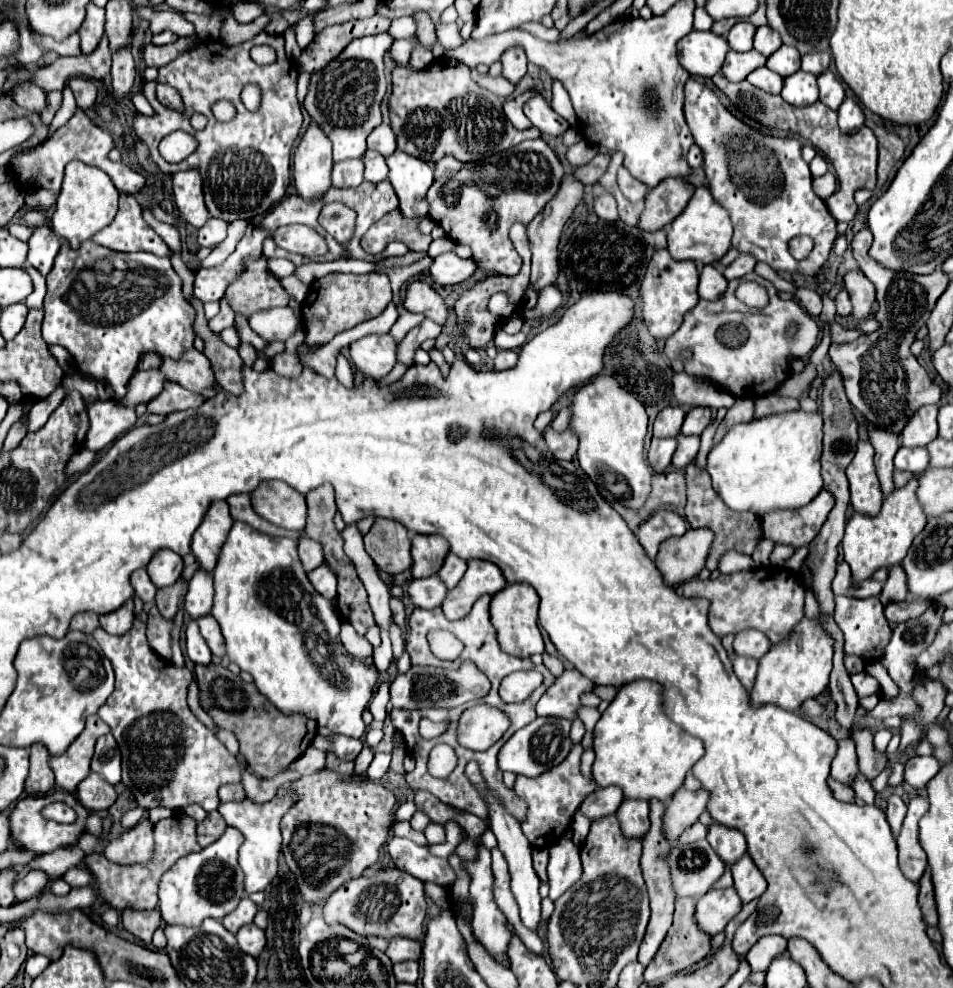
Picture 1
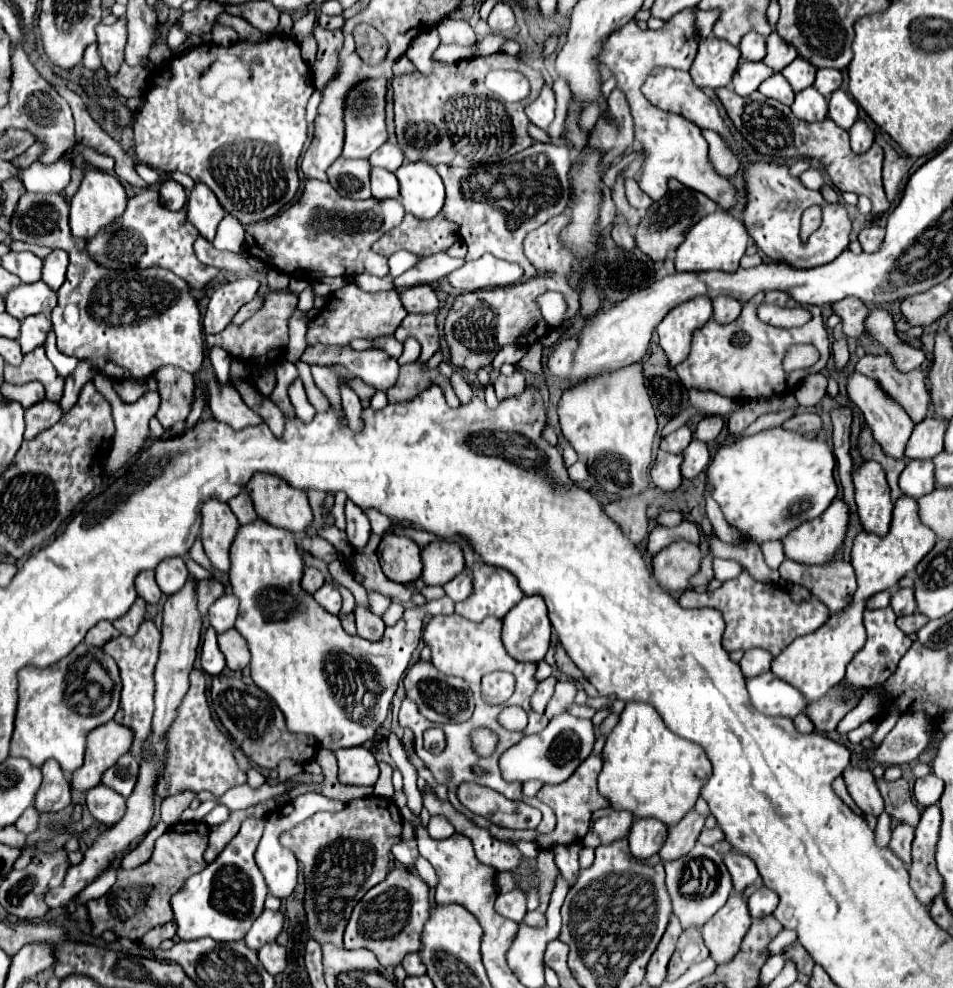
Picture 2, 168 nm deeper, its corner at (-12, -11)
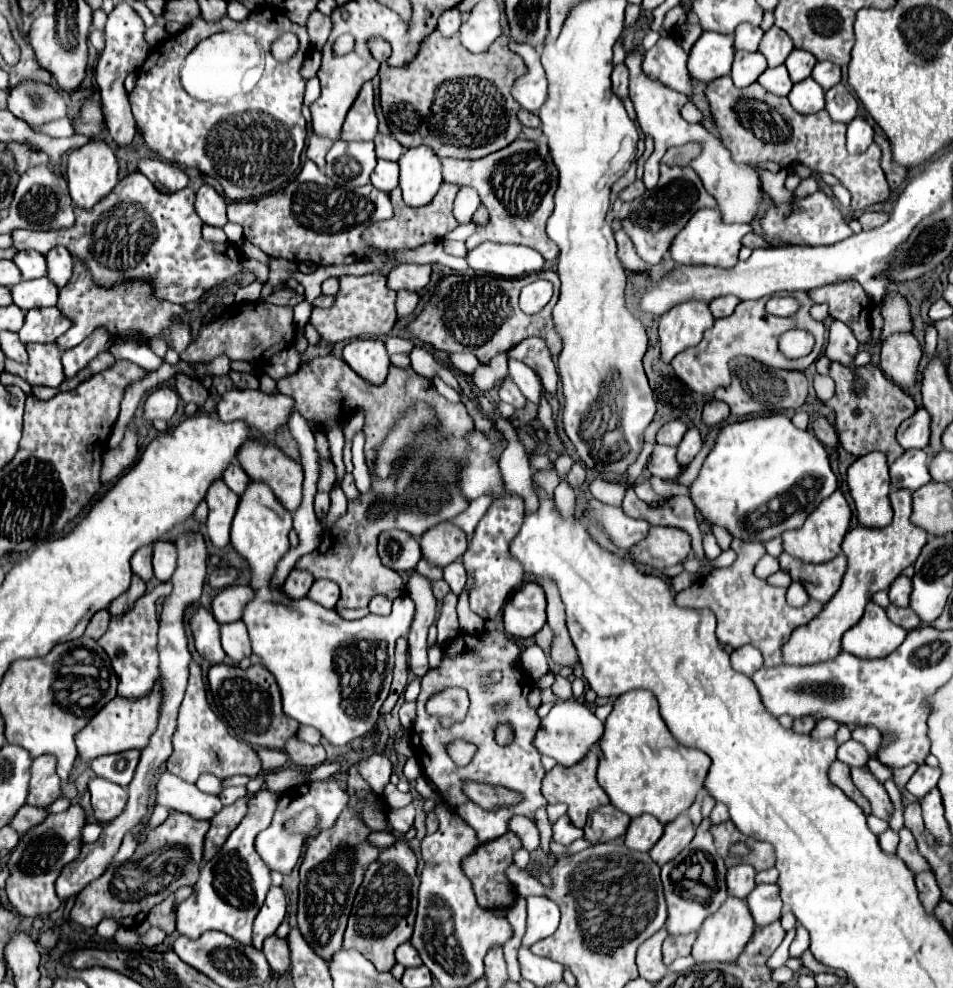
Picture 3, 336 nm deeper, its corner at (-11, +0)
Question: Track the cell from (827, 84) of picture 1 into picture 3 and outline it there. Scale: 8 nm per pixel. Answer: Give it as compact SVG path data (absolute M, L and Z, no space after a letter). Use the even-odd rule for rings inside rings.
M837 84L825 92L825 110L833 120L847 124L857 114L857 100L843 84Z

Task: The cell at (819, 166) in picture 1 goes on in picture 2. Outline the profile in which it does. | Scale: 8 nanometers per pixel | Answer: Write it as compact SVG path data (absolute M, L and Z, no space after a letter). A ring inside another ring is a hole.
M808 169L808 171L804 171L798 179L800 179L800 183L802 183L804 187L808 187L808 189L820 189L822 183L824 183L824 177L822 177L822 173L820 173L818 169Z

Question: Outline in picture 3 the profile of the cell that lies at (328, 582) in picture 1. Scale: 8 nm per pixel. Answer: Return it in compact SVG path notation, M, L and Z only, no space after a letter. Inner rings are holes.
M315 580L307 596L325 608L335 608L339 600L339 586L333 580Z

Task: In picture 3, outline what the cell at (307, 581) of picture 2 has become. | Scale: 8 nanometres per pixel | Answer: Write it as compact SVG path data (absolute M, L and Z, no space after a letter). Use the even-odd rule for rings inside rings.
M293 568L291 574L287 576L285 584L283 584L285 594L287 594L289 598L295 598L295 600L305 598L307 592L309 592L309 588L311 588L311 584L313 584L313 580L315 580L315 578L313 578L309 572L305 572L305 570L301 570L301 568Z

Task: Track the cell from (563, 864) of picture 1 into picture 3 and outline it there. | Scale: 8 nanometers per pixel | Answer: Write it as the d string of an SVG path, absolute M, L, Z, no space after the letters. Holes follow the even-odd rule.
M561 816L555 824L553 824L553 840L563 844L563 846L571 846L577 838L583 836L583 830L573 826L567 816Z

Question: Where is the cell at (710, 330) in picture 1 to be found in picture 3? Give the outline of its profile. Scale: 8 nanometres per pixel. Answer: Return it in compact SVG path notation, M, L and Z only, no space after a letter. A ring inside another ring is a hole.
M795 292L793 298L797 298L801 302L801 308L797 314L789 316L789 318L779 318L779 316L771 316L769 312L765 312L765 302L767 298L761 298L761 300L745 300L741 302L735 312L727 318L719 318L715 320L713 328L709 328L705 334L703 334L703 340L701 344L693 346L693 348L687 348L683 350L681 354L677 354L673 360L671 360L671 366L675 370L675 374L695 392L699 394L713 394L717 388L721 386L729 386L731 382L731 370L729 370L729 362L737 356L749 356L769 368L781 368L781 370L807 370L807 366L811 366L819 354L821 354L821 348L825 344L825 326L823 322L817 322L815 318L811 318L809 310L811 306L815 304L807 292ZM791 328L803 328L803 330L809 330L813 336L815 336L815 348L809 356L805 358L797 358L797 360L791 360L791 358L785 358L779 348L777 348L777 340L783 332L791 330Z

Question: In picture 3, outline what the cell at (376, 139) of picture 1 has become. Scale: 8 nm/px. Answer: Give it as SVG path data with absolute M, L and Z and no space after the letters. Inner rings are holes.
M385 134L375 136L375 154L377 154L377 158L381 158L381 160L399 160L403 152L405 152L405 148L393 136L385 136Z

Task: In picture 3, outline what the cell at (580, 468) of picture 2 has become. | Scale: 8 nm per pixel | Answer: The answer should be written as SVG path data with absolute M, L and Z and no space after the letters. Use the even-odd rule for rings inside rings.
M575 462L573 466L571 466L571 472L569 472L569 484L573 486L573 488L577 488L577 486L581 486L583 482L585 482L585 468L579 464L579 462Z

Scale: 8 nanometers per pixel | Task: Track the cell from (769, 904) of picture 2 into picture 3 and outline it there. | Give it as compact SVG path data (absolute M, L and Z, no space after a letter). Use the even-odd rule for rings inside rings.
M757 884L747 896L747 904L757 926L767 926L781 918L781 898L777 884Z

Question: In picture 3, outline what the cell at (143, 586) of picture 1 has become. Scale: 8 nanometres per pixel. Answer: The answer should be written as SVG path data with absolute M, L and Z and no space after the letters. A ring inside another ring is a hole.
M145 546L145 548L139 548L139 550L133 554L133 558L131 558L131 568L133 568L133 572L135 572L141 580L145 580L145 582L149 582L149 580L153 578L151 556L153 556L153 548L151 548L151 546Z

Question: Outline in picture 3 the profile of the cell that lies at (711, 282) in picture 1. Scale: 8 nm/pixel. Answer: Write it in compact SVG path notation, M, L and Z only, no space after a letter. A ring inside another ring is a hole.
M719 296L717 300L711 300L709 306L711 306L711 312L715 318L727 318L733 314L733 310L737 308L741 300L737 296Z

